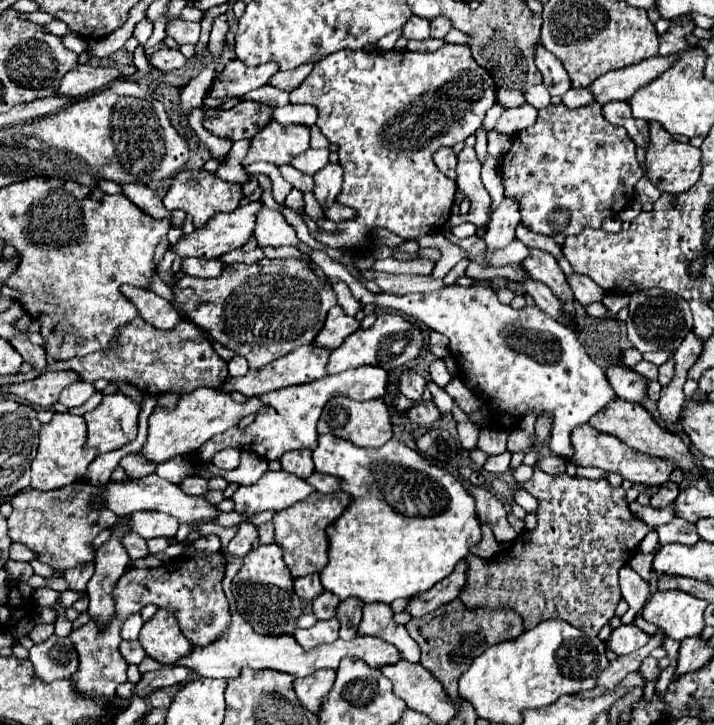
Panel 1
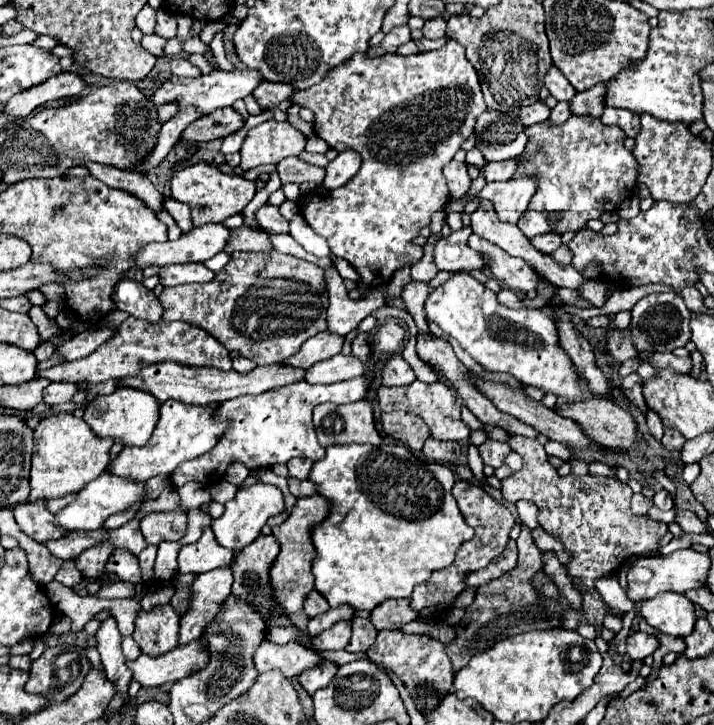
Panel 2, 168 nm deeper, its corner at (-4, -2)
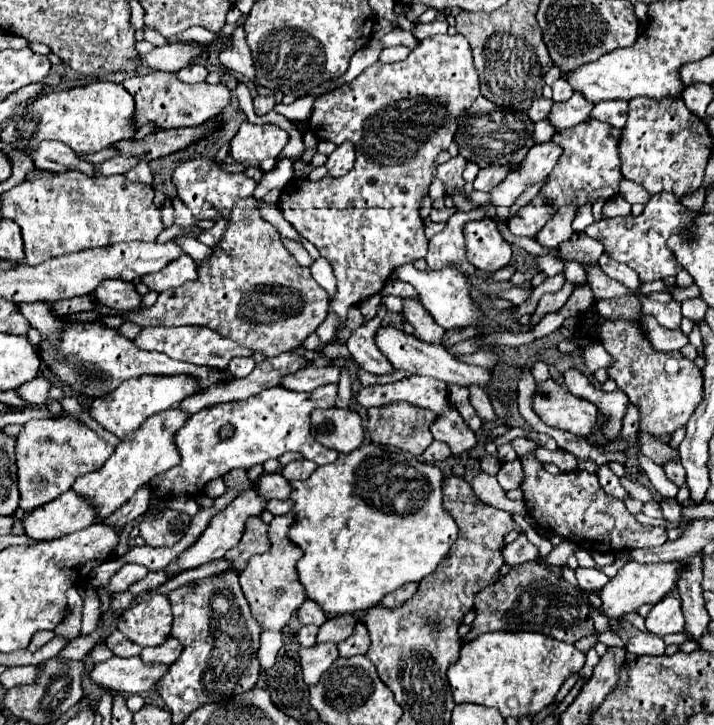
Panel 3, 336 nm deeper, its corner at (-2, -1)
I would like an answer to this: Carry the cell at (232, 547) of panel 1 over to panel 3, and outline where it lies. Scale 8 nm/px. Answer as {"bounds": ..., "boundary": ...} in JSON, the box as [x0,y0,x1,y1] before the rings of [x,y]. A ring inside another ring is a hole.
{"bounds":[140,638,180,664],"boundary":[[[168,638],[164,644],[154,648],[142,648],[140,660],[144,664],[172,664],[180,656],[180,644],[176,638]]]}

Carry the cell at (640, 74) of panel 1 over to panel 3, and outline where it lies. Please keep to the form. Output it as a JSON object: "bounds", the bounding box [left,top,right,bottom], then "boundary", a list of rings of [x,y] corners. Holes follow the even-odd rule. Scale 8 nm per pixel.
{"bounds":[548,92,592,130],"boundary":[[[574,92],[574,96],[566,102],[556,102],[548,114],[550,124],[554,124],[554,130],[566,130],[570,126],[576,126],[584,120],[590,118],[592,112],[592,104],[580,94]]]}

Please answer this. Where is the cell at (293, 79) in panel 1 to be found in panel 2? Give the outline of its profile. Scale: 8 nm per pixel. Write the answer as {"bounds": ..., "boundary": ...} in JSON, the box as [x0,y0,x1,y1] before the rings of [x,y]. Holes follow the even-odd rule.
{"bounds":[254,81,294,109],"boundary":[[[264,81],[260,87],[254,89],[254,97],[256,101],[260,103],[262,109],[268,109],[268,107],[276,107],[278,103],[286,101],[290,95],[294,93],[292,85],[284,85],[284,83],[268,83]]]}

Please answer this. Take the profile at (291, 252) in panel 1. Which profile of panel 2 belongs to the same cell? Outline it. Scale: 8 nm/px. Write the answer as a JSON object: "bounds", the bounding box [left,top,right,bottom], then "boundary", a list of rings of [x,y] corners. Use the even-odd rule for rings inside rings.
{"bounds":[224,225,272,253],"boundary":[[[246,225],[232,229],[232,237],[228,241],[228,245],[224,247],[226,253],[234,253],[234,251],[252,251],[252,253],[262,253],[262,251],[272,251],[272,243],[270,243],[270,235],[262,229],[248,229]]]}

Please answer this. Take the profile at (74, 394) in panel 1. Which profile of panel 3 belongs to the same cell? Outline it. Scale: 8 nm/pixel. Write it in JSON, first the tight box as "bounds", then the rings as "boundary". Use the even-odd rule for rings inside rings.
{"bounds":[16,376,50,406],"boundary":[[[36,376],[34,380],[22,384],[22,388],[16,390],[16,394],[26,400],[28,404],[34,404],[34,406],[42,406],[46,400],[48,400],[48,388],[50,388],[50,382],[42,376]]]}

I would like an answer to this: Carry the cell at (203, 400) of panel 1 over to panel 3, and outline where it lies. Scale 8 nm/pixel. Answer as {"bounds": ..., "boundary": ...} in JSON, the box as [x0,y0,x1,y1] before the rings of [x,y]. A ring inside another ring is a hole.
{"bounds":[72,408,188,522],"boundary":[[[170,408],[166,412],[150,416],[150,420],[146,420],[146,424],[142,424],[142,428],[138,428],[138,432],[130,436],[130,440],[120,440],[120,444],[116,446],[116,452],[106,460],[106,464],[100,470],[88,472],[86,476],[80,476],[72,484],[72,490],[78,496],[86,498],[88,504],[94,506],[98,516],[96,522],[102,522],[114,510],[118,510],[124,502],[128,502],[140,486],[150,482],[152,476],[178,466],[180,454],[174,446],[174,432],[182,428],[186,418],[188,414],[180,412],[178,408]]]}

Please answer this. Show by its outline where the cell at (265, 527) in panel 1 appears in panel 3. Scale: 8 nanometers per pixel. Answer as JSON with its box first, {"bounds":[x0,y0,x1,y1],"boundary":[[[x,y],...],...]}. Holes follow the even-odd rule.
{"bounds":[266,499,293,516],"boundary":[[[272,499],[267,502],[266,509],[269,510],[274,516],[284,515],[290,512],[293,508],[293,502],[290,499],[279,500]]]}

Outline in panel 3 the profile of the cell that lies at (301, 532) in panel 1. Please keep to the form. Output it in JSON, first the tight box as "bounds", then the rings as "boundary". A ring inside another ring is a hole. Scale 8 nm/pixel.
{"bounds":[240,514,306,630],"boundary":[[[290,514],[274,516],[268,528],[268,538],[272,544],[270,550],[266,554],[252,556],[246,568],[240,572],[242,592],[250,604],[252,616],[258,620],[262,630],[282,630],[288,624],[292,612],[298,610],[300,604],[306,600],[304,588],[298,582],[298,572],[296,572],[296,562],[302,558],[302,550],[286,538],[292,522],[294,520]]]}

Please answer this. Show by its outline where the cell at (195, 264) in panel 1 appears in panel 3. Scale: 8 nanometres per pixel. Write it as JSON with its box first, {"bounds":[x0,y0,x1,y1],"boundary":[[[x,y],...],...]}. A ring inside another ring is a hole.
{"bounds":[140,254,198,292],"boundary":[[[182,254],[180,260],[174,260],[174,264],[166,264],[166,268],[162,268],[162,272],[142,276],[140,282],[144,282],[154,292],[164,292],[164,290],[182,286],[186,280],[196,280],[196,278],[198,278],[198,274],[196,274],[194,260],[190,260],[190,256],[186,256],[186,254]]]}

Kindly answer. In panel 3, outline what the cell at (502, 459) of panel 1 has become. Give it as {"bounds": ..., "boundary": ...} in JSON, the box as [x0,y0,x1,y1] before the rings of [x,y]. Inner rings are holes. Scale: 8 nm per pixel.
{"bounds":[498,460,522,492],"boundary":[[[520,460],[502,464],[502,468],[498,472],[498,482],[506,492],[516,490],[522,484],[522,464],[520,464]]]}

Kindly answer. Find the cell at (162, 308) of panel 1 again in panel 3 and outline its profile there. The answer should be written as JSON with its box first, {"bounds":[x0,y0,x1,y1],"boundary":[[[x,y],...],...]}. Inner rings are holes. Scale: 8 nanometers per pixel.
{"bounds":[92,280,140,312],"boundary":[[[104,280],[98,284],[98,288],[92,292],[96,302],[102,306],[108,306],[118,312],[130,312],[136,310],[140,304],[140,294],[136,292],[132,282],[122,282],[122,280]]]}

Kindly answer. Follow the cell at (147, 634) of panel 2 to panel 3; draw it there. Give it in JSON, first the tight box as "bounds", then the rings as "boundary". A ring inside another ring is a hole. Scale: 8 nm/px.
{"bounds":[116,592,172,646],"boundary":[[[146,592],[140,602],[128,608],[120,618],[116,628],[140,646],[158,646],[170,636],[172,610],[164,594]]]}

